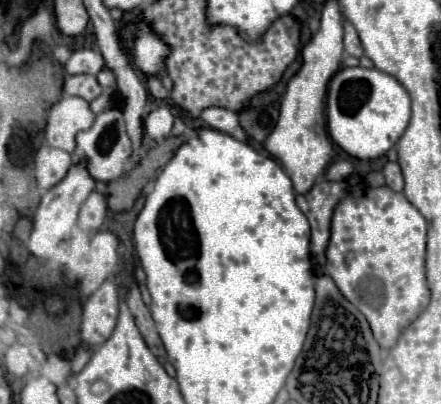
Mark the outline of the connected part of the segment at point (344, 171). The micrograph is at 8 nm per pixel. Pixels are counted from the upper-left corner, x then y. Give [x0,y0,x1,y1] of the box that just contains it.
[325,160,353,182]

